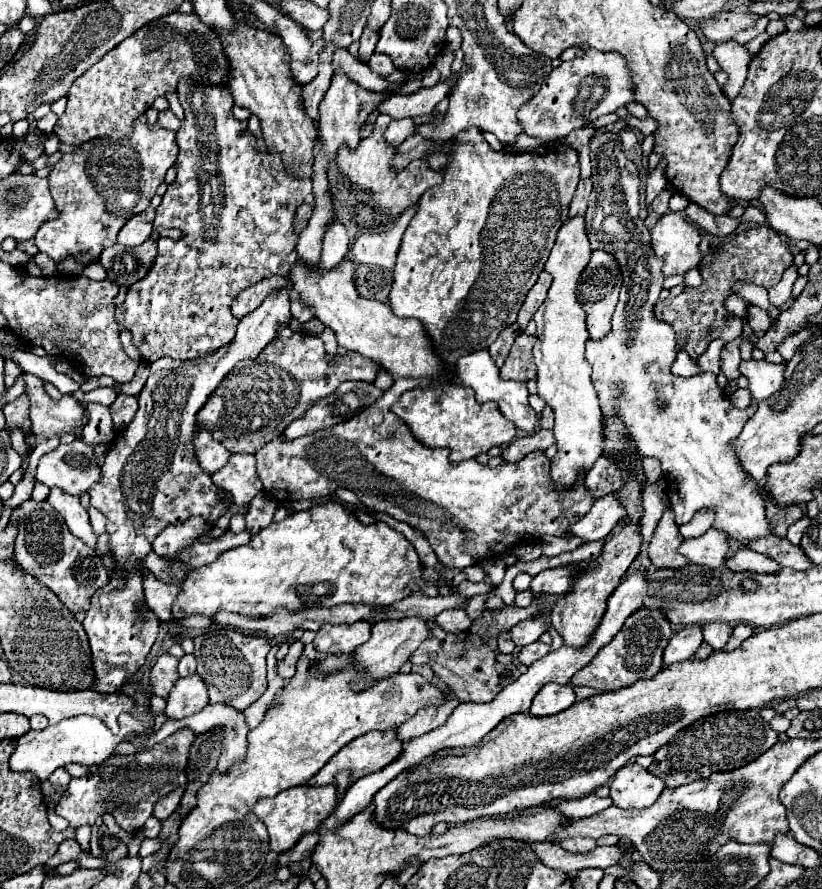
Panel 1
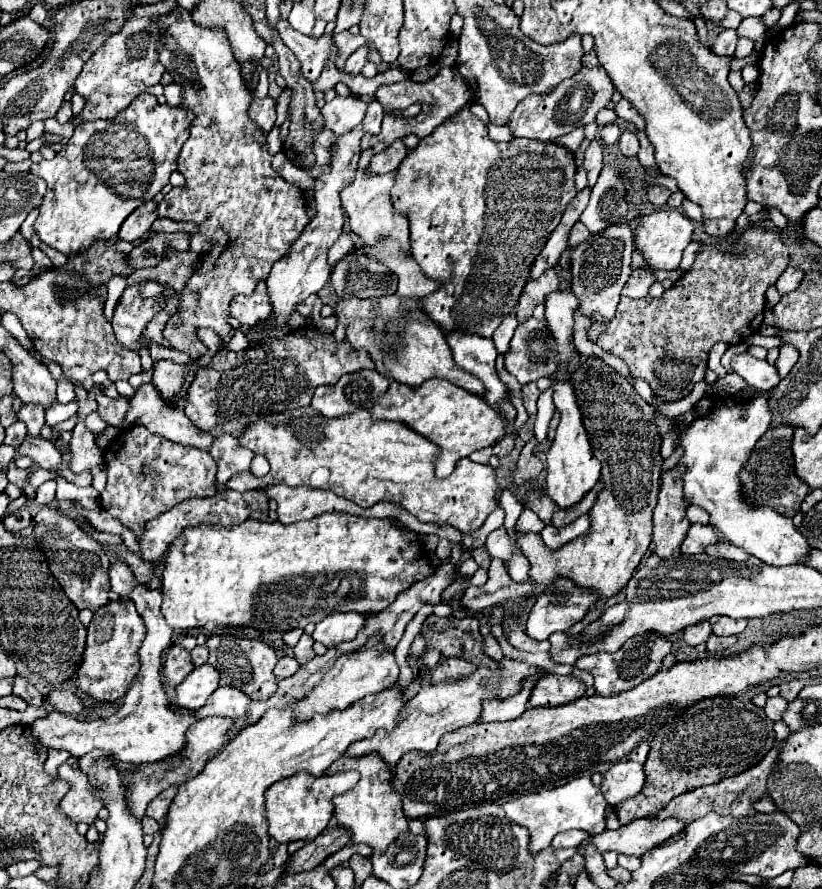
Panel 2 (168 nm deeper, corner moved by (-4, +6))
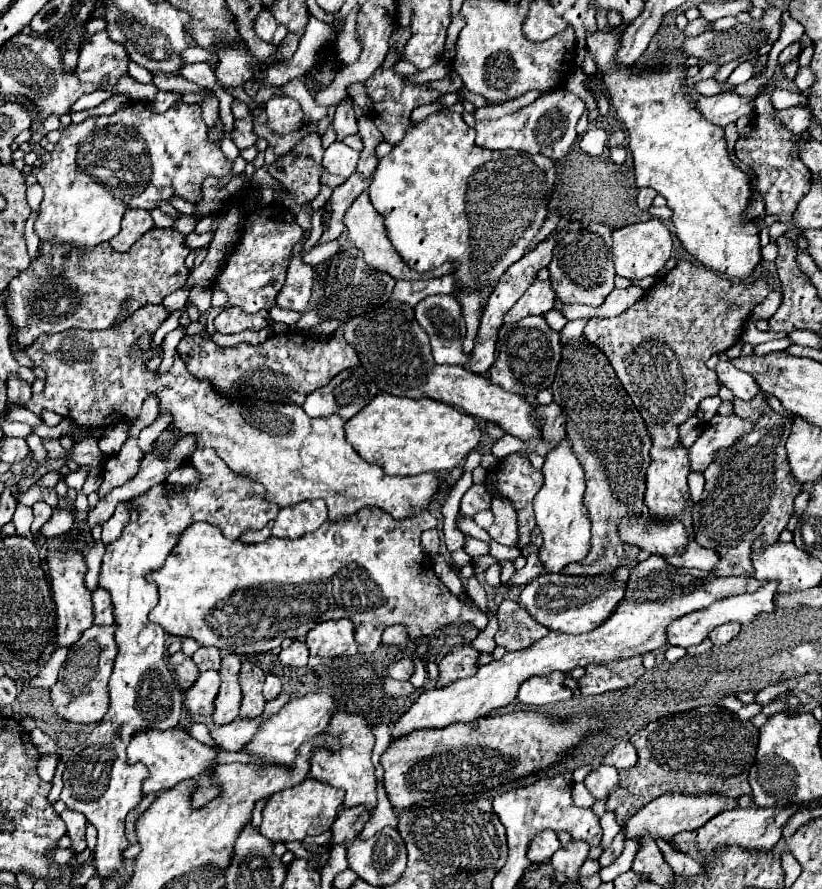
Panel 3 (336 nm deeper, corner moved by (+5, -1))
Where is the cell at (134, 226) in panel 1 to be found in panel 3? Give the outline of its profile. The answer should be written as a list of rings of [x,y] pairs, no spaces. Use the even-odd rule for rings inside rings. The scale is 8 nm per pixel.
[[[139,209],[127,211],[119,235],[115,235],[109,243],[115,251],[129,251],[129,247],[151,229],[153,229],[153,219],[147,211],[139,211]]]

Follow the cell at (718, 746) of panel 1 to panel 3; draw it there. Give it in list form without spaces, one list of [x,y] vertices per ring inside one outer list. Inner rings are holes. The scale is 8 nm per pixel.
[[[715,705],[681,711],[679,715],[667,715],[667,719],[655,719],[631,737],[631,743],[637,749],[639,761],[631,769],[619,769],[619,787],[615,787],[615,791],[609,795],[607,811],[613,811],[617,815],[617,823],[623,825],[625,819],[633,815],[633,811],[639,811],[641,807],[645,807],[659,795],[671,793],[671,791],[689,793],[689,795],[711,791],[711,793],[721,793],[727,797],[749,795],[751,787],[749,787],[747,777],[755,761],[757,739],[759,739],[759,729],[751,721],[743,721],[735,713],[715,707]]]

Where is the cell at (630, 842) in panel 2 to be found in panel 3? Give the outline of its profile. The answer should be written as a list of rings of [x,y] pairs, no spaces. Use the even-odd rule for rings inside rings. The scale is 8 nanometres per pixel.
[[[667,793],[667,795],[659,795],[659,799],[653,799],[647,807],[639,809],[633,817],[627,819],[625,825],[625,833],[627,839],[637,839],[641,843],[641,839],[645,835],[649,837],[661,837],[665,841],[669,841],[673,835],[681,833],[681,831],[693,831],[701,825],[705,825],[711,817],[727,811],[727,809],[735,809],[737,807],[737,799],[727,799],[723,795],[715,795],[715,793],[703,793],[703,795],[679,795],[679,793]]]

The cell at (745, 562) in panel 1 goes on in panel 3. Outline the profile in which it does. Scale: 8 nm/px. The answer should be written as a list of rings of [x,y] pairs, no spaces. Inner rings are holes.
[[[689,541],[685,551],[681,555],[673,555],[667,557],[667,563],[671,563],[673,567],[687,567],[687,569],[703,569],[703,571],[711,571],[719,561],[719,555],[711,549],[705,549],[701,545],[697,545],[695,541]]]

